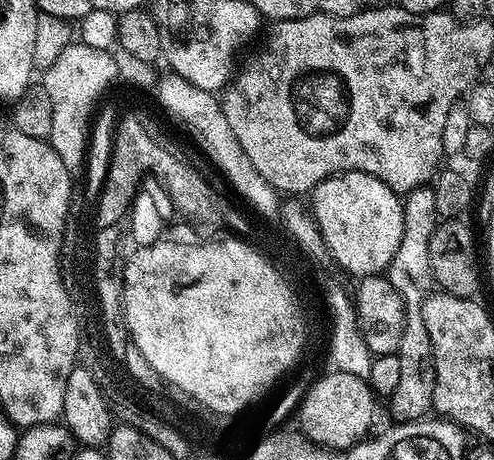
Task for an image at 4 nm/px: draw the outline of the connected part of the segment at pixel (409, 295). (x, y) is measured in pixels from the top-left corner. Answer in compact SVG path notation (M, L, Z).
M433 185L418 186L411 190L404 198L404 209L406 211L406 231L402 237L400 248L396 250L396 256L392 256L388 277L392 288L400 292L402 301L406 304L406 319L404 320L404 332L400 336L400 344L404 344L404 352L410 352L412 346L426 344L428 337L428 324L424 322L424 306L427 298L432 294L432 283L434 273L432 272L432 256L430 245L432 244L432 232L437 228L440 217L436 210L436 199L434 197Z

